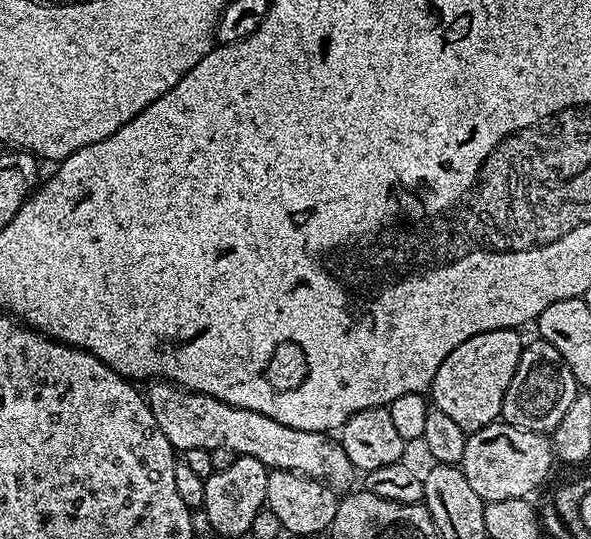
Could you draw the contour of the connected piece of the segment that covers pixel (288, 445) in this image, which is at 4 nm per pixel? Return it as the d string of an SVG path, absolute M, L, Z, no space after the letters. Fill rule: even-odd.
M155 379L147 388L150 389L145 389L144 395L156 418L156 426L179 453L201 448L211 452L216 446L228 446L238 456L251 456L264 462L267 469L299 472L335 490L349 489L356 477L354 463L344 454L341 439L334 437L333 440L333 435L284 426L256 410L233 408L211 396L179 388L169 380Z

